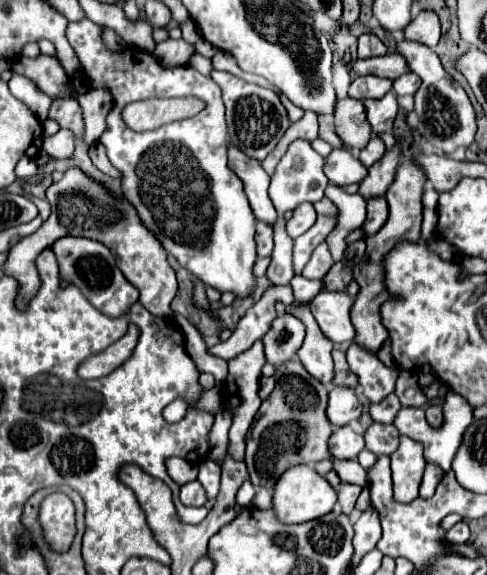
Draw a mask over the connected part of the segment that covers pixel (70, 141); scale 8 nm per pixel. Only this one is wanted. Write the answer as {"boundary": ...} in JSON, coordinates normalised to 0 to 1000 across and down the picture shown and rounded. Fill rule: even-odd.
{"boundary":[[[123,223],[111,237],[94,237],[86,247],[86,261],[111,275],[144,275],[152,264],[152,233],[148,226]]]}

